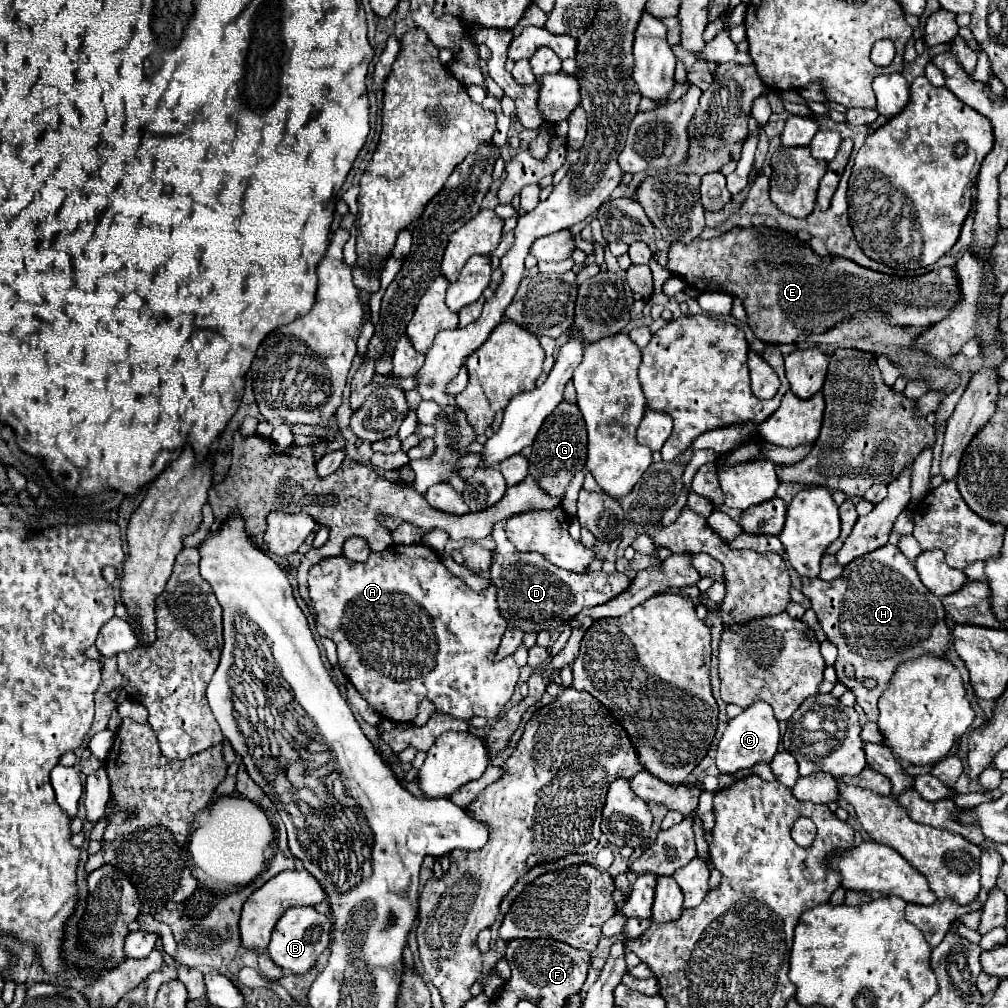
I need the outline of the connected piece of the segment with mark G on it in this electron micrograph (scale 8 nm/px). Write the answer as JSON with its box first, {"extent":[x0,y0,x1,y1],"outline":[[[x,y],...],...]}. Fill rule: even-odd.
{"extent":[530,401,586,497],"outline":[[[562,401],[550,417],[542,423],[542,429],[538,431],[534,443],[532,443],[532,455],[530,455],[530,475],[538,481],[538,485],[550,493],[552,497],[564,497],[566,487],[572,479],[572,475],[580,469],[584,469],[586,461],[586,425],[582,419],[582,413],[578,405]]]}

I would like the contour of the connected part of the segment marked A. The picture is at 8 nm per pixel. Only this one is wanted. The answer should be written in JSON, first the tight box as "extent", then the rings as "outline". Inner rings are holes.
{"extent":[308,543,518,723],"outline":[[[414,543],[414,545],[402,545],[396,549],[388,549],[382,553],[370,553],[366,563],[354,563],[346,557],[330,557],[318,565],[312,567],[310,577],[308,577],[308,589],[310,589],[310,599],[316,609],[316,631],[320,637],[328,637],[336,643],[338,647],[338,663],[348,677],[348,681],[356,687],[356,691],[368,701],[368,705],[380,713],[380,717],[398,721],[398,723],[410,723],[416,713],[418,713],[418,703],[426,697],[436,705],[438,713],[450,713],[454,717],[462,719],[472,719],[472,717],[484,717],[484,719],[496,719],[502,711],[502,707],[510,701],[516,681],[518,681],[518,665],[514,657],[506,657],[506,661],[496,661],[496,651],[500,645],[500,639],[506,631],[506,619],[502,613],[498,613],[498,603],[496,603],[496,589],[494,585],[486,587],[486,591],[478,593],[472,591],[462,579],[454,577],[440,561],[440,557],[426,545]]]}

